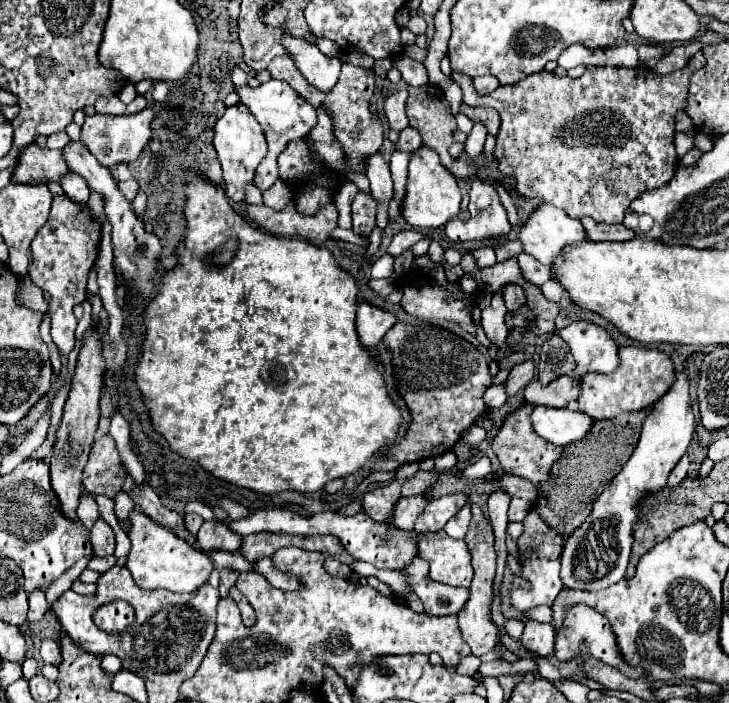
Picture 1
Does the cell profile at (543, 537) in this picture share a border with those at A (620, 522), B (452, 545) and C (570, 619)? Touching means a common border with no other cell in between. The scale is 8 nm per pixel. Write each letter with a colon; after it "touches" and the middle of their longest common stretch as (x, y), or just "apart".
A: touches (561, 548)
B: apart
C: apart

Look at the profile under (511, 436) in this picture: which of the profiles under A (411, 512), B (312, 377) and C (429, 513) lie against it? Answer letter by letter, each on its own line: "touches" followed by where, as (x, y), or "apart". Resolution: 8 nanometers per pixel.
A: apart
B: apart
C: apart

